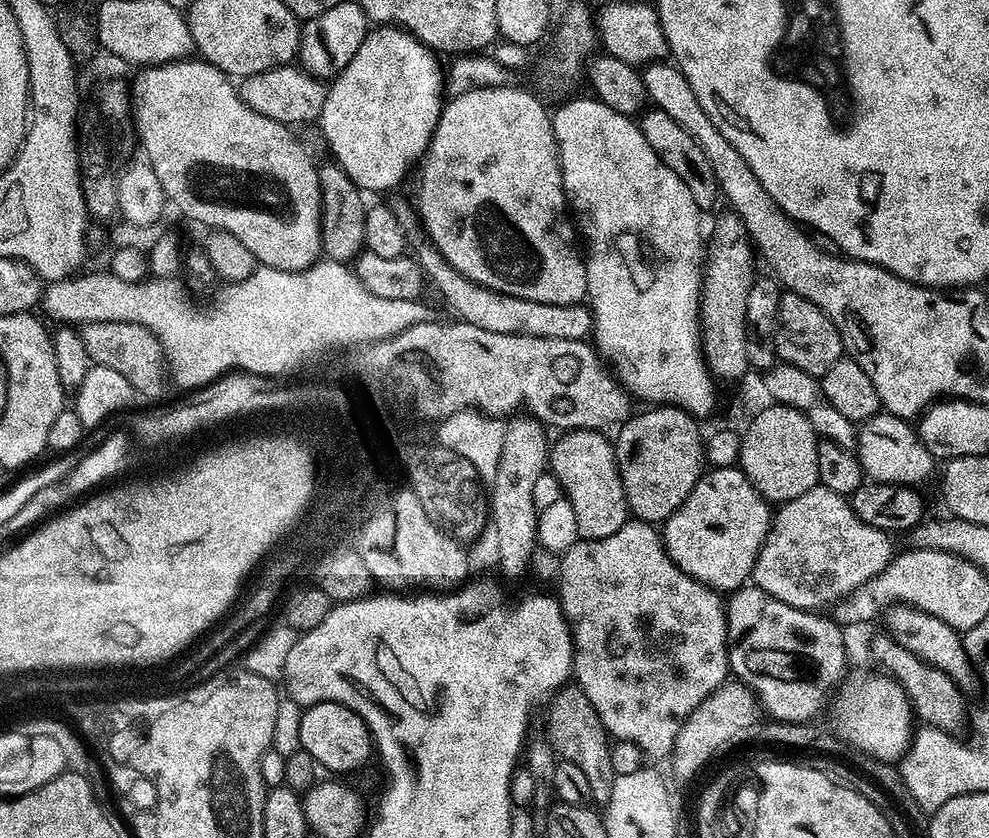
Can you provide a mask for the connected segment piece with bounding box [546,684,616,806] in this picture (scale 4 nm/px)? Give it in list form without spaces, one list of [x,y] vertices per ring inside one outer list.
[[[567,684],[549,700],[547,712],[546,739],[549,747],[559,759],[573,762],[574,766],[581,768],[586,782],[589,783],[591,801],[595,805],[608,804],[616,777],[611,762],[610,738],[595,714],[594,708],[590,706],[589,699],[583,694],[579,685]]]

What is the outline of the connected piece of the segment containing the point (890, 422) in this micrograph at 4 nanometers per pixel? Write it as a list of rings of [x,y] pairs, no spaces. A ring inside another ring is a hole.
[[[877,414],[859,425],[854,452],[863,468],[863,475],[869,481],[878,484],[920,486],[920,483],[931,474],[932,464],[934,464],[934,457],[930,454],[930,450],[926,450],[926,446],[920,440],[919,431],[909,421],[900,420],[897,416],[887,414]]]

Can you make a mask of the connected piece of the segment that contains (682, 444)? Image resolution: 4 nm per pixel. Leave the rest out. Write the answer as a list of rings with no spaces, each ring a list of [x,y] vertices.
[[[652,406],[647,410],[637,411],[619,425],[620,433],[614,436],[616,465],[629,513],[635,519],[660,526],[686,502],[690,490],[700,481],[706,468],[705,437],[702,432],[700,436],[697,417],[683,408]]]

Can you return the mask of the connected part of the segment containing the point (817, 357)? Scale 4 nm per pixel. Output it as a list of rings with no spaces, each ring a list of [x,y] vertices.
[[[791,290],[780,297],[774,343],[776,355],[783,363],[798,366],[798,370],[806,370],[806,374],[817,378],[824,376],[826,370],[830,370],[830,366],[845,355],[844,344],[840,341],[840,332],[834,322],[830,322],[830,318],[826,318],[826,314],[818,310],[814,302]]]

